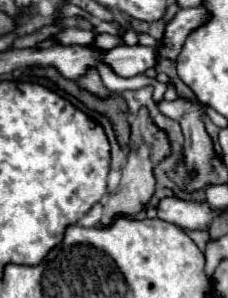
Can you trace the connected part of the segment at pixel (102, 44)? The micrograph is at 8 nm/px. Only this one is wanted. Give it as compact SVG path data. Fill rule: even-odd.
M97 34L95 42L93 42L93 46L101 48L101 50L109 50L109 48L119 46L119 44L121 44L121 40L117 36L113 36L113 34Z

